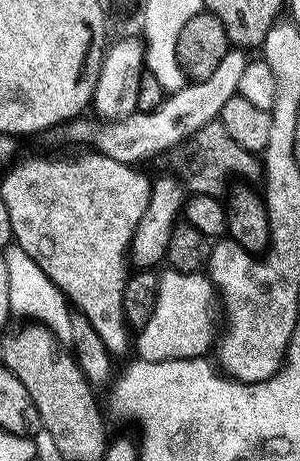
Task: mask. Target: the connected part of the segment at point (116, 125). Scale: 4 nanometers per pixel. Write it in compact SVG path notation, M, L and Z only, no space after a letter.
M228 51L223 62L212 71L210 77L187 83L191 85L185 86L180 93L173 94L156 113L136 111L126 119L103 123L95 133L94 148L105 157L136 166L143 163L139 161L147 161L169 149L177 148L182 141L190 142L205 126L222 118L225 103L232 101L239 92L242 73L248 64L246 52Z

